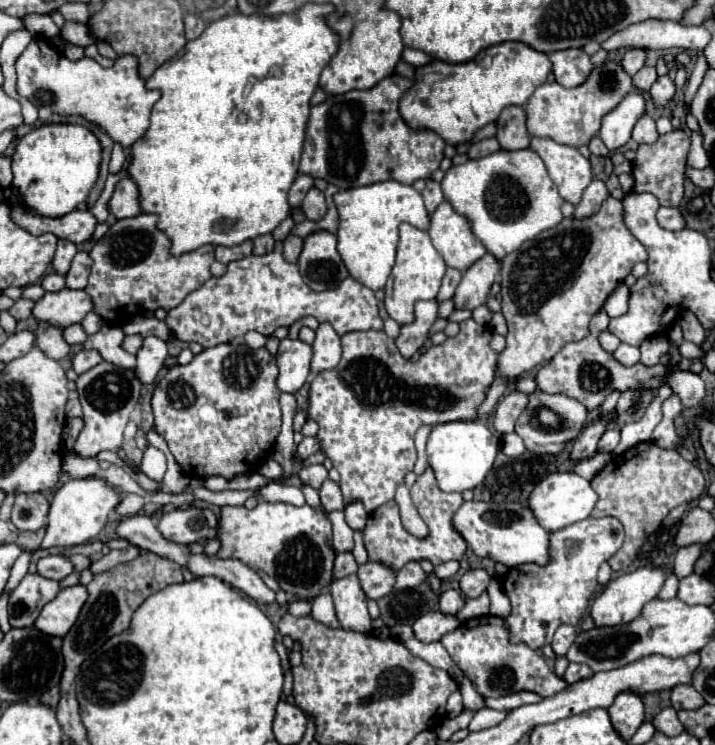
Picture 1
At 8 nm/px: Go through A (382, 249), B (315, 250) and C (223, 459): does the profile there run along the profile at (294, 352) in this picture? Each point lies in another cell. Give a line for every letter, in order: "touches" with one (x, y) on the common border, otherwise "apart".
A: apart
B: apart
C: touches (278, 373)

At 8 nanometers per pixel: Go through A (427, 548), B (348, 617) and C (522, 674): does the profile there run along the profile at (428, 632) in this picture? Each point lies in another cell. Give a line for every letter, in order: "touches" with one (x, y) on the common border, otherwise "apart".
A: apart
B: apart
C: touches (450, 632)

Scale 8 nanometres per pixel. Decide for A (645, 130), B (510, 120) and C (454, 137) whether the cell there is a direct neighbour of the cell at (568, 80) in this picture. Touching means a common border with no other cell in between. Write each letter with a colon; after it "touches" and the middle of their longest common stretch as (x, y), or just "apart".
A: apart
B: apart
C: touches (550, 64)

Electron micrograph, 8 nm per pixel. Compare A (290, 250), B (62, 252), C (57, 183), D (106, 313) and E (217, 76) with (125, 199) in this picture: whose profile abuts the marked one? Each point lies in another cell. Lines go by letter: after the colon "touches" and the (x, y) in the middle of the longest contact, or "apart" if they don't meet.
A: apart
B: apart
C: apart
D: touches (128, 217)
E: touches (139, 191)

